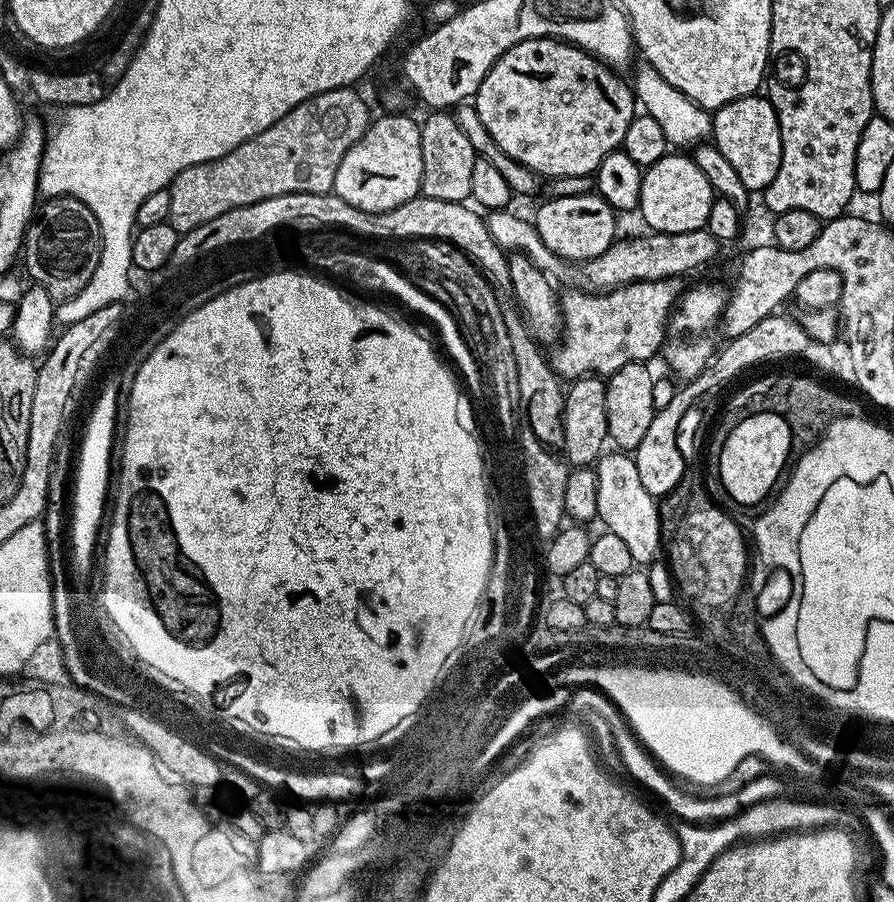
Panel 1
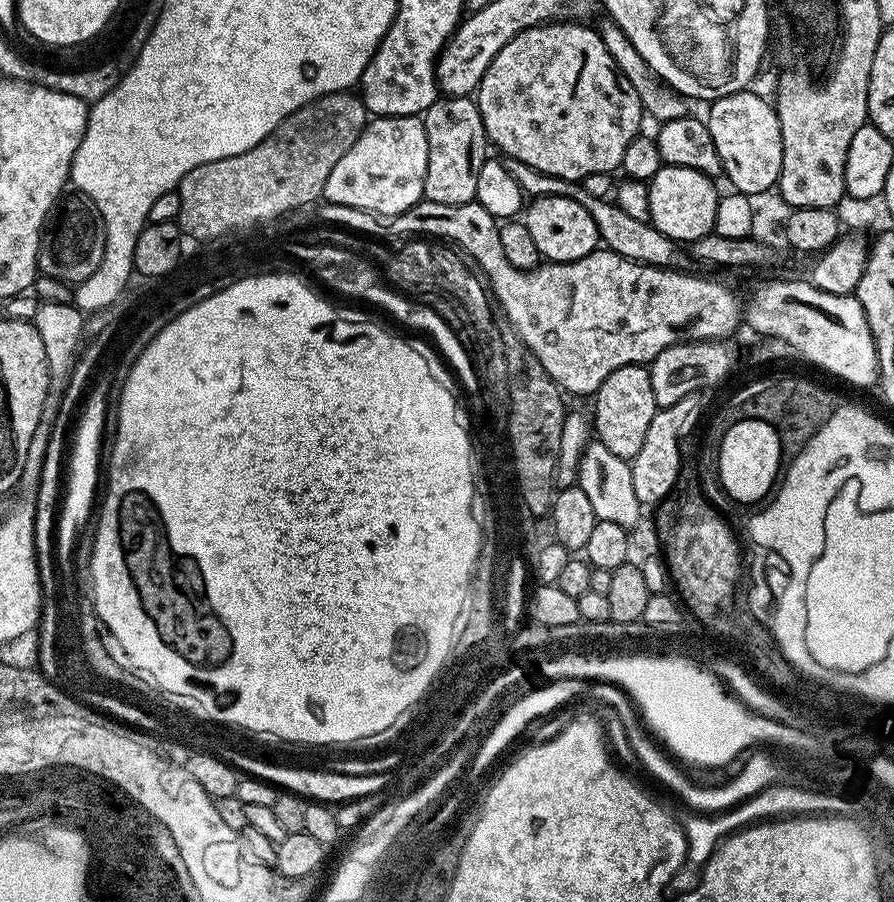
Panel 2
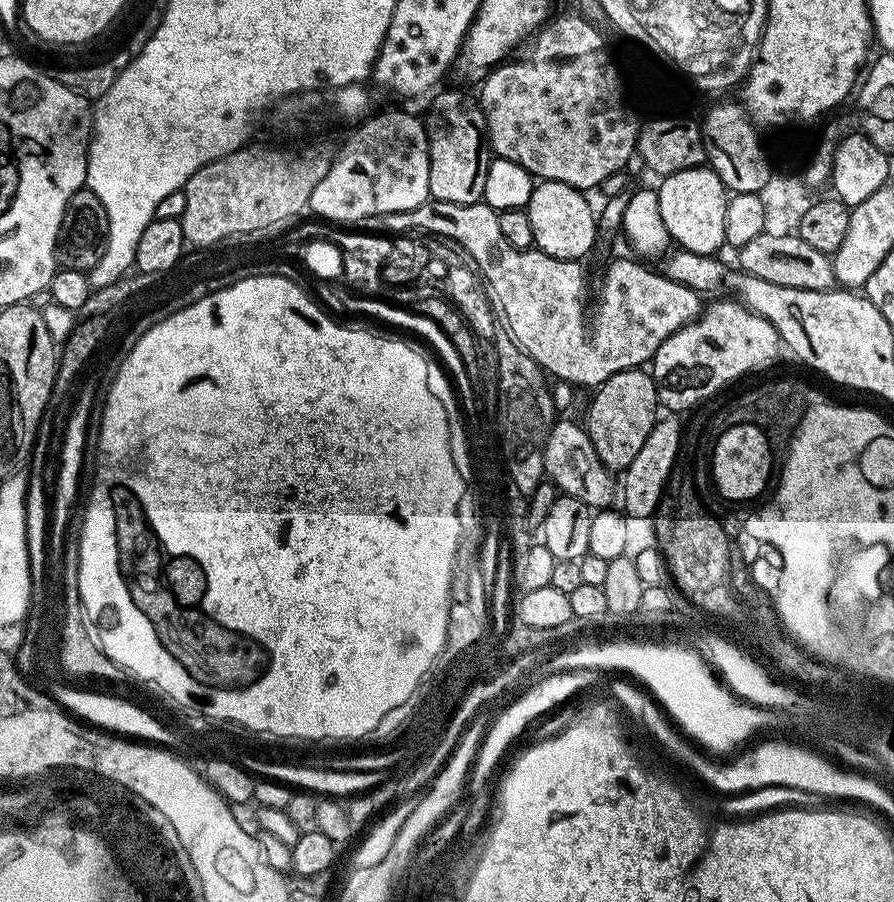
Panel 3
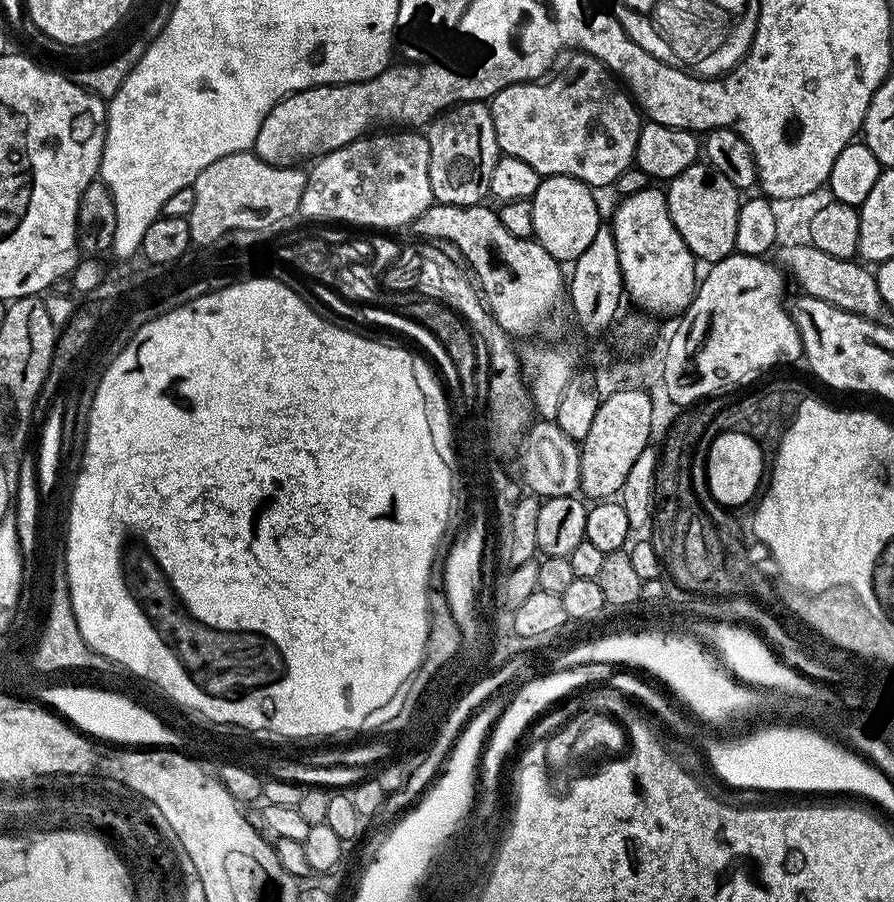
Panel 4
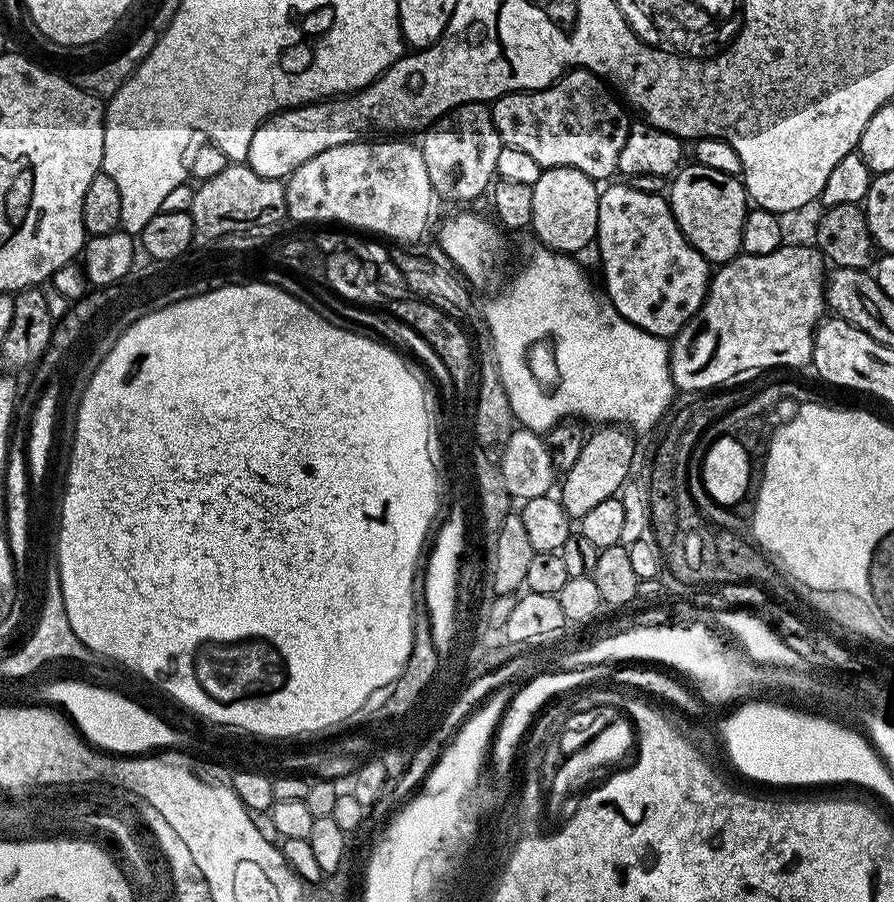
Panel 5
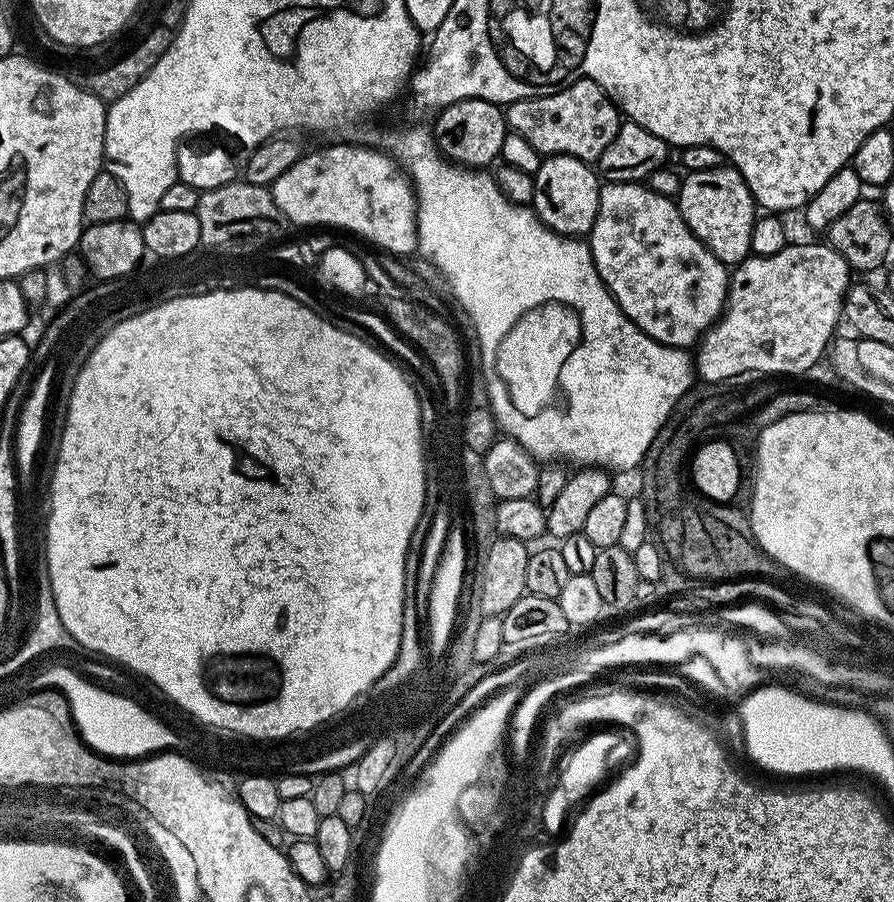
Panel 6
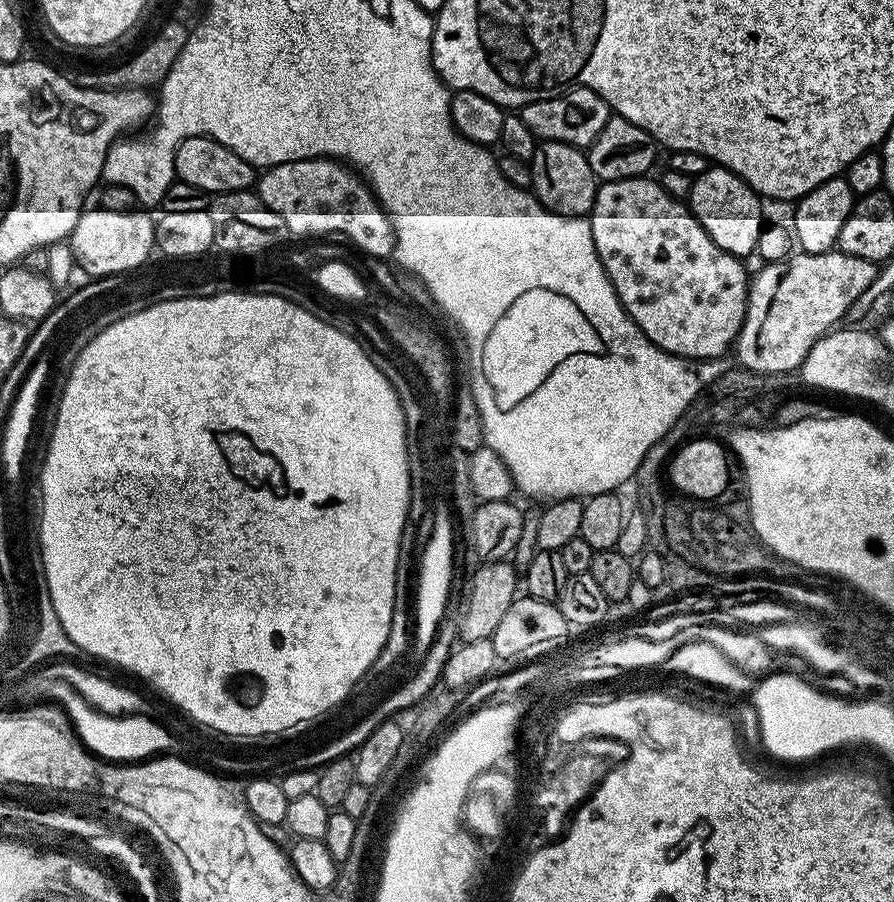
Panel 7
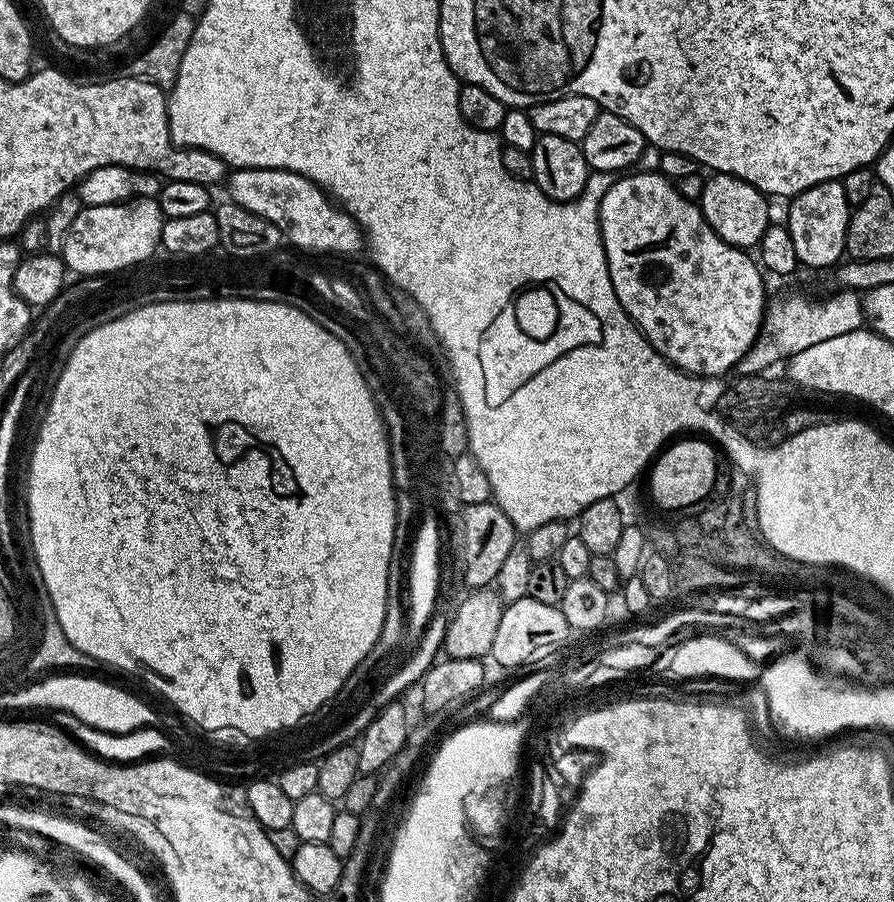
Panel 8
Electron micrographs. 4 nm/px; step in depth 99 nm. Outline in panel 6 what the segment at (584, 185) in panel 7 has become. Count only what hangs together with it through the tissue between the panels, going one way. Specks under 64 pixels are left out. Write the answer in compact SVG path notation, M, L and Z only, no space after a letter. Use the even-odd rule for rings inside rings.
M545 156L541 159L538 170L534 175L536 181L534 182L534 198L532 199L531 207L534 209L536 217L547 228L563 236L587 237L598 218L600 190L602 187L601 177L594 171L593 165L573 156Z

